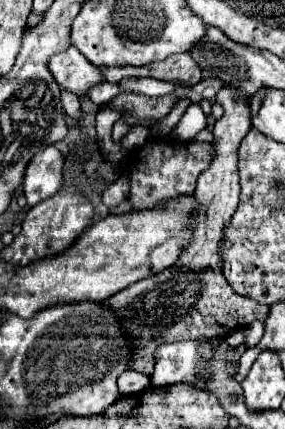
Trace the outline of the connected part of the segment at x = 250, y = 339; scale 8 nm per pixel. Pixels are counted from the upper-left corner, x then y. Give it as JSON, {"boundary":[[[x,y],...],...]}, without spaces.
{"boundary":[[[253,322],[253,324],[249,324],[247,328],[245,328],[245,344],[249,346],[249,348],[253,348],[253,346],[257,346],[257,342],[261,340],[261,336],[263,336],[263,332],[265,332],[265,322]]]}

